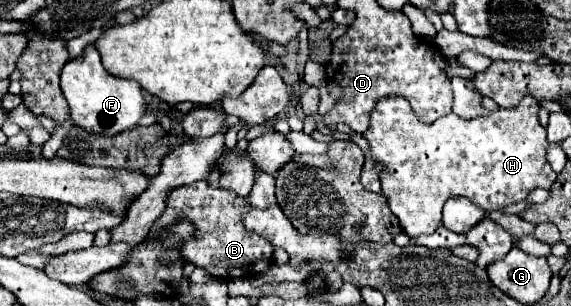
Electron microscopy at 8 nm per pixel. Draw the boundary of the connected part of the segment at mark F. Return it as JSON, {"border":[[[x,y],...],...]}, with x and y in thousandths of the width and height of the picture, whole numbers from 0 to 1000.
{"border":[[[158,141],[140,186],[123,193],[112,212],[105,239],[105,284],[123,343],[130,408],[144,422],[182,441],[203,441],[217,422],[238,415],[242,389],[252,376],[252,317],[245,278],[235,258],[210,258],[193,245],[179,219],[175,173],[165,141]]]}

